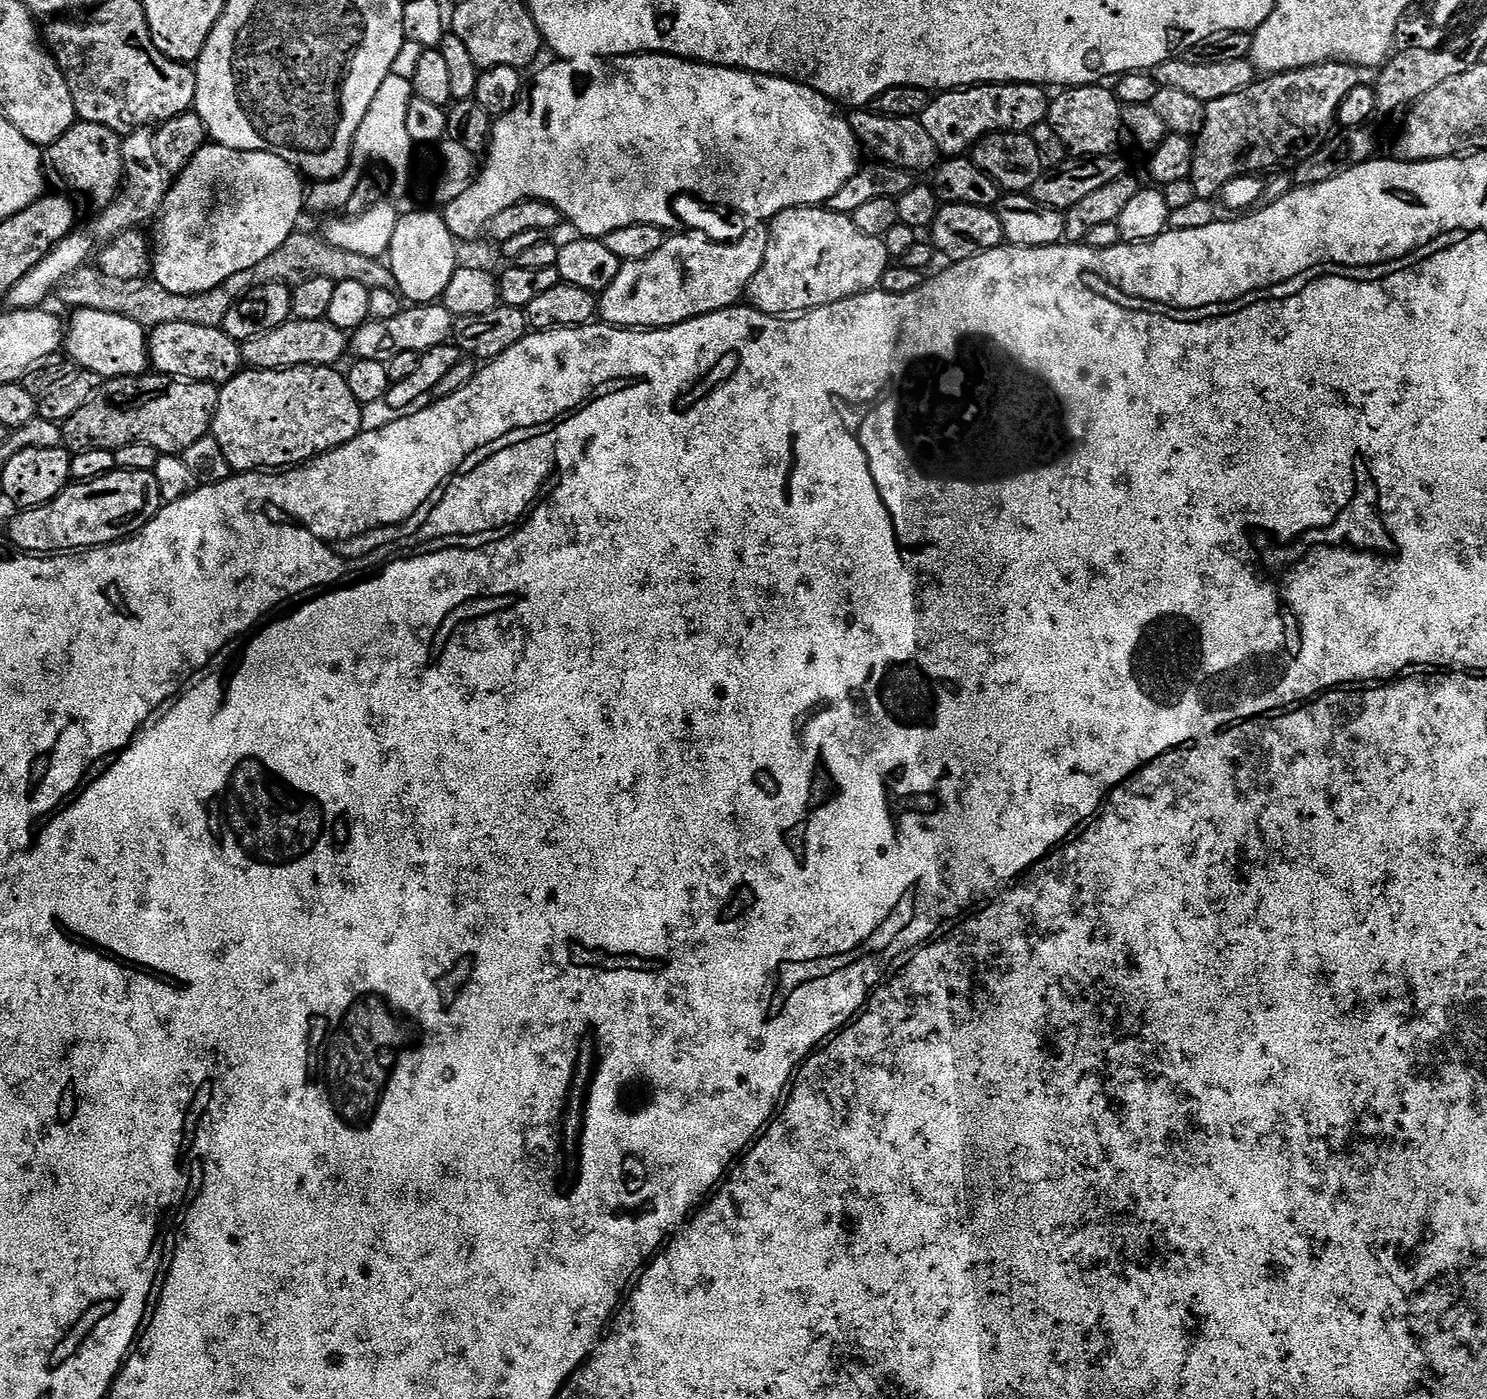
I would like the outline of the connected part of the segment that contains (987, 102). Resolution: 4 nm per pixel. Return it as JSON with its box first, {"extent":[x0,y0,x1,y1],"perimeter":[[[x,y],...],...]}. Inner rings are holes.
{"extent":[918,84,1050,157],"perimeter":[[[974,84],[971,88],[944,90],[929,99],[926,110],[918,119],[922,126],[926,126],[926,134],[934,138],[937,153],[945,157],[959,156],[990,132],[1028,132],[1040,123],[1043,125],[1048,118],[1050,103],[1050,96],[1044,92],[1047,91],[1038,84]]]}

